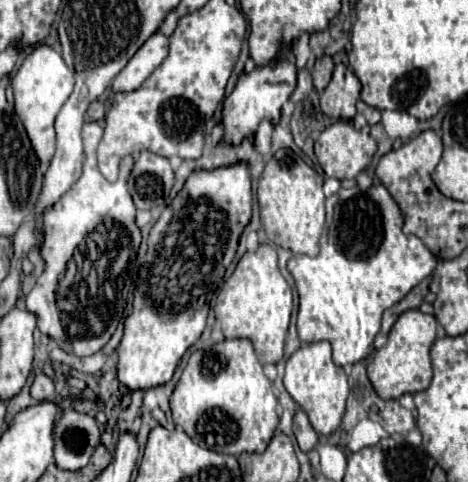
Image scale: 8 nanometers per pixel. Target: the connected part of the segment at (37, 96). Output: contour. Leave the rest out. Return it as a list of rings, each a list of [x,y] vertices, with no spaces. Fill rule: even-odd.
[[[48,45],[36,47],[24,59],[22,67],[12,77],[12,89],[14,89],[14,99],[16,99],[14,109],[24,123],[24,129],[32,141],[32,149],[36,151],[36,155],[40,157],[40,163],[44,165],[50,163],[50,159],[54,157],[54,147],[56,147],[54,117],[58,115],[60,107],[72,93],[72,87],[74,87],[72,71],[66,67],[62,55],[54,47],[48,47]]]

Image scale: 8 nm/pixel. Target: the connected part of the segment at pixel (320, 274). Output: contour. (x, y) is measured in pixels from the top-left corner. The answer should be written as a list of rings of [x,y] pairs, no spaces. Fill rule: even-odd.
[[[358,185],[350,189],[342,187],[338,195],[340,201],[334,209],[334,223],[330,227],[328,245],[322,247],[316,257],[294,255],[288,261],[288,271],[292,273],[300,295],[296,323],[298,337],[306,343],[316,343],[324,339],[330,341],[336,365],[344,367],[370,357],[372,343],[380,331],[384,311],[390,309],[394,303],[402,301],[420,281],[424,281],[436,269],[436,257],[416,235],[402,233],[404,217],[384,185],[372,185],[366,191],[362,191]]]

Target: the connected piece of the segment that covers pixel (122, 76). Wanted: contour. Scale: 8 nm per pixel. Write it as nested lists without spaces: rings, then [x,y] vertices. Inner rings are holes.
[[[156,31],[128,61],[128,65],[114,77],[112,91],[134,91],[138,89],[150,73],[168,57],[168,37]]]

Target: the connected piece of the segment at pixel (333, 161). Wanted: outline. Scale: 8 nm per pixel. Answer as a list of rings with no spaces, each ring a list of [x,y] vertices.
[[[336,121],[314,143],[318,163],[326,177],[356,179],[376,153],[376,141],[348,121]]]

